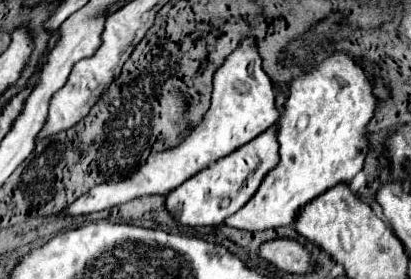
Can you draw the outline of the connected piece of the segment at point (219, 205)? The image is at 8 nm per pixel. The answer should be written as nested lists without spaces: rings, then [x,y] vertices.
[[[273,123],[263,135],[255,137],[251,143],[245,143],[235,153],[225,155],[223,159],[211,163],[191,179],[187,179],[183,185],[173,189],[167,195],[167,209],[173,215],[175,221],[189,227],[201,227],[201,225],[221,225],[227,217],[231,217],[235,211],[239,211],[251,195],[259,189],[259,183],[263,181],[263,175],[279,163],[279,143],[277,143],[279,125]]]

